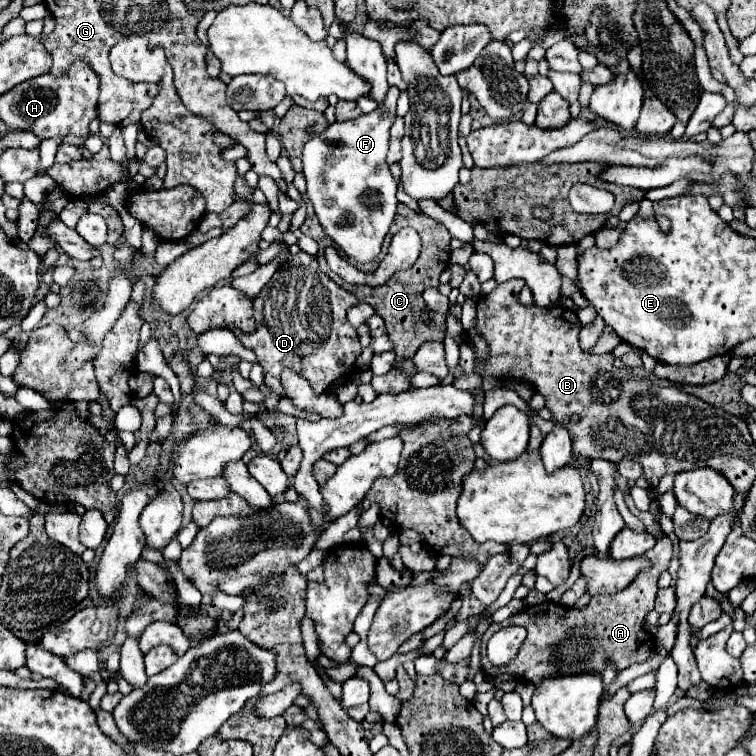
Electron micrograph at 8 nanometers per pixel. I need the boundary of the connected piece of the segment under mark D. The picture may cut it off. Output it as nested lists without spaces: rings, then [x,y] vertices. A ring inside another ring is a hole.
[[[300,251],[280,265],[280,271],[268,281],[268,287],[254,299],[256,331],[242,333],[236,327],[230,327],[230,331],[244,347],[256,353],[256,359],[264,367],[266,385],[278,395],[282,395],[280,371],[284,367],[304,375],[316,393],[326,393],[336,377],[356,371],[354,363],[362,353],[358,333],[346,319],[348,307],[356,303],[358,299],[350,291],[336,285],[318,269],[314,255]]]

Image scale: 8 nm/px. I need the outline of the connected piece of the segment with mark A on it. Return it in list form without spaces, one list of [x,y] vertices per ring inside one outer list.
[[[666,535],[656,537],[656,545],[646,553],[652,561],[652,569],[648,573],[638,575],[624,591],[614,595],[596,595],[590,603],[582,609],[578,607],[564,607],[556,603],[540,603],[526,607],[496,627],[508,625],[522,625],[528,629],[528,637],[522,643],[522,649],[514,661],[504,667],[494,667],[486,657],[486,639],[490,633],[482,637],[480,655],[482,667],[488,675],[508,673],[520,681],[528,681],[532,685],[540,685],[540,681],[548,677],[562,677],[562,675],[582,675],[582,673],[596,673],[602,675],[604,667],[614,665],[618,671],[652,659],[654,655],[654,637],[644,631],[642,621],[646,613],[654,607],[654,599],[658,593],[656,581],[664,569],[668,569],[672,559],[672,541]]]

